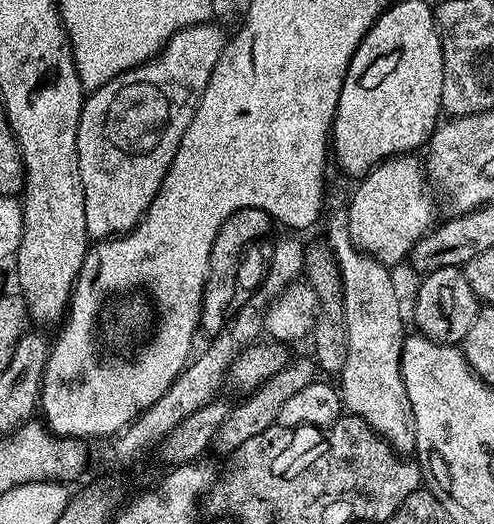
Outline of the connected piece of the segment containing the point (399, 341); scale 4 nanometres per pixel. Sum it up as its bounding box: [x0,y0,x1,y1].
[327,212,412,444]

